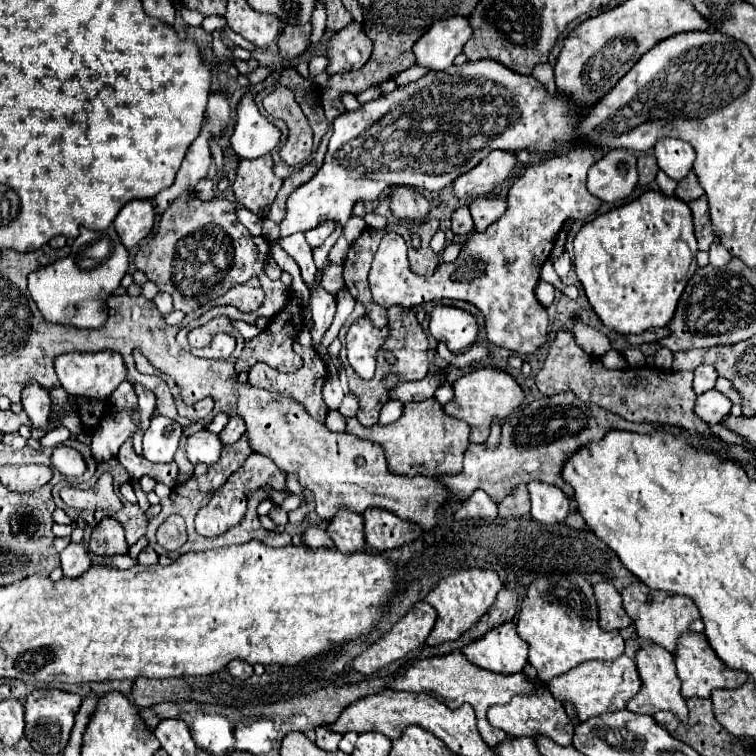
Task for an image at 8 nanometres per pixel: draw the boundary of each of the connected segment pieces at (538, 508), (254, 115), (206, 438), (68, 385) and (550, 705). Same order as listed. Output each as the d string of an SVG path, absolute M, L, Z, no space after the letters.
M531 481L527 487L531 495L531 515L535 521L543 525L565 521L571 509L571 501L565 497L565 493L559 487L551 487L539 481Z
M279 73L271 75L265 83L253 85L251 91L245 95L245 99L239 103L237 125L233 131L233 147L241 159L263 157L263 155L271 153L281 139L281 129L275 127L267 117L263 117L259 113L257 105L253 103L255 93L259 93L267 85L275 83L277 77L279 77Z
M203 429L187 439L187 457L193 465L195 463L213 465L213 463L217 463L221 451L223 451L223 443L221 443L219 435L211 433L209 429Z
M95 351L95 353L63 353L55 359L55 371L61 381L61 387L75 397L89 397L89 399L107 399L121 381L127 377L127 369L123 357L117 351Z
M533 693L533 695L515 695L507 705L493 705L487 711L487 719L493 727L503 729L509 737L535 737L535 735L547 735L559 745L571 745L573 725L563 709L563 705L551 697L551 693Z

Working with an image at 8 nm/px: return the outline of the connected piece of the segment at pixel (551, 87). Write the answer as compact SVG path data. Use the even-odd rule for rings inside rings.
M541 63L539 67L535 67L535 69L533 69L533 77L537 77L537 79L547 87L549 93L553 93L553 91L557 89L555 79L553 79L553 67L551 67L549 63Z

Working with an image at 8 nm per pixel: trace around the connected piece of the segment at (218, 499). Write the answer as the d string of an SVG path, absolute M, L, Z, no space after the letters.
M253 453L245 461L245 465L233 473L221 489L217 489L213 493L211 501L197 511L197 517L195 517L197 533L203 537L217 537L217 535L225 533L227 529L239 525L247 513L247 490L258 489L261 485L271 485L277 491L283 491L285 489L285 473L279 471L279 467L275 467L275 463L271 463L271 459L267 459L265 455Z

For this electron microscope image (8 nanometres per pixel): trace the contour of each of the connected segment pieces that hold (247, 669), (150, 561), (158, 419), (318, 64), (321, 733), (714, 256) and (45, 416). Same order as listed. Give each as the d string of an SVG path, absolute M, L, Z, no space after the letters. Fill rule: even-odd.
M241 659L231 661L227 667L229 667L227 671L229 671L233 677L237 677L237 679L249 679L249 677L253 675L253 667L251 667L247 661L241 661Z
M147 546L145 550L141 551L137 557L137 561L141 565L149 566L158 563L158 554L154 551L153 548Z
M155 415L143 437L143 457L151 463L171 463L181 437L181 423L163 415Z
M313 55L311 61L309 61L309 73L311 73L311 77L323 73L326 70L327 65L328 61L325 59L325 56Z
M319 725L319 727L315 727L315 731L317 731L317 741L315 743L325 751L335 751L339 741L341 741L341 737L343 737L343 735L331 731L329 725Z
M713 243L709 249L709 263L713 267L723 267L727 261L731 261L731 253L721 243Z
M35 381L27 383L27 387L23 389L21 395L21 403L23 403L23 411L27 413L27 417L31 419L31 423L37 429L47 429L51 423L51 399L49 393L39 387Z

